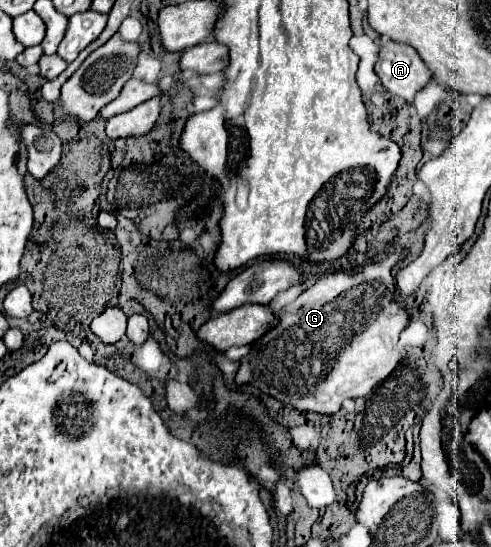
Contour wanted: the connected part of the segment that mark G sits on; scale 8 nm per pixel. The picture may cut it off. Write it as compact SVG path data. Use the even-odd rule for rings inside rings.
M394 252L384 262L366 266L360 274L326 274L294 302L276 310L274 316L278 318L278 324L252 344L252 350L240 360L234 382L238 386L250 384L260 392L274 396L276 400L298 410L320 414L338 412L342 400L346 398L366 396L372 386L382 382L402 360L398 350L398 336L408 324L408 312L398 300L398 290L390 270L404 256L406 252Z

